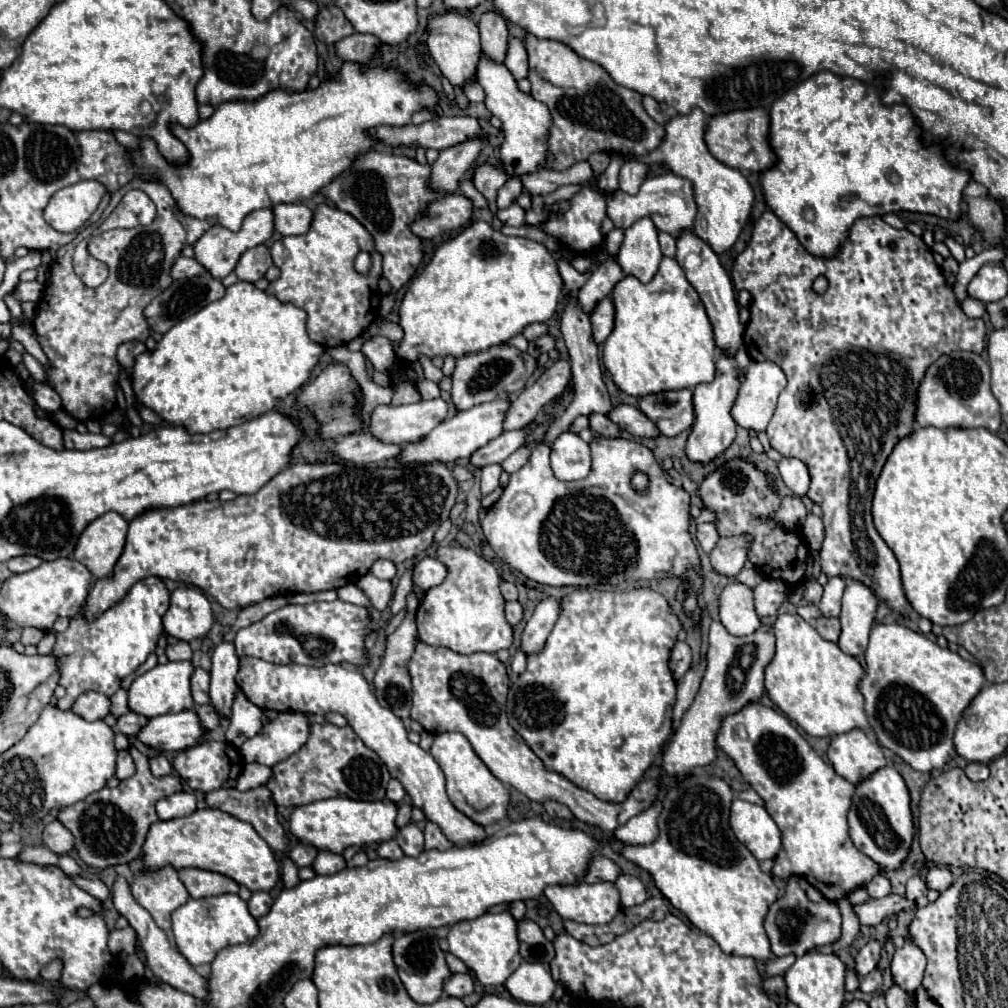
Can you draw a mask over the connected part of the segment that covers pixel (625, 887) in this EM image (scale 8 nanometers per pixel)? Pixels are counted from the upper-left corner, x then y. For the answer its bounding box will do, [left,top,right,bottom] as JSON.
[614,874,648,908]

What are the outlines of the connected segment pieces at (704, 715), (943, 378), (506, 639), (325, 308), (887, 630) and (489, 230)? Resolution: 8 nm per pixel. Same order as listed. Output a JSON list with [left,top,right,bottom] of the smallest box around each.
[[660,622,774,778],[914,350,1002,432],[416,546,512,654],[266,204,382,348],[858,624,986,772],[396,220,562,362]]

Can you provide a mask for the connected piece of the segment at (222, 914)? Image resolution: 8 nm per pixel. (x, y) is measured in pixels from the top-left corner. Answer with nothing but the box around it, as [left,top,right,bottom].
[172,894,258,966]

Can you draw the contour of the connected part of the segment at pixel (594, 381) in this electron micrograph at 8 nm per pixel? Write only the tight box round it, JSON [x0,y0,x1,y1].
[542,296,612,446]

